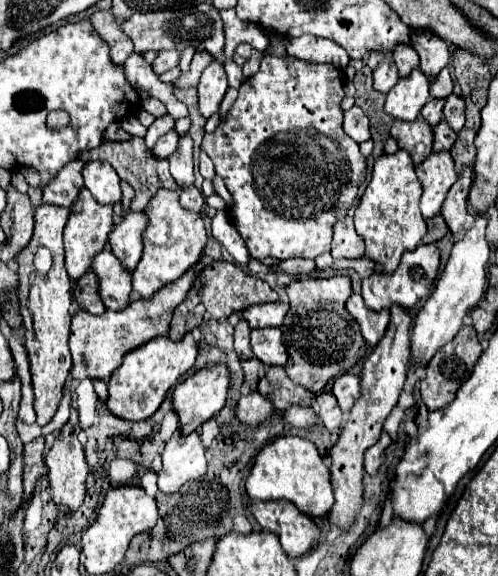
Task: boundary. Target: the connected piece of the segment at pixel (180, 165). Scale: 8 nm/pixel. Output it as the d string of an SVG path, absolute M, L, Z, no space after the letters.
M183 134L179 140L179 148L169 156L171 164L171 174L177 182L179 188L183 186L193 186L195 176L193 176L193 140Z

